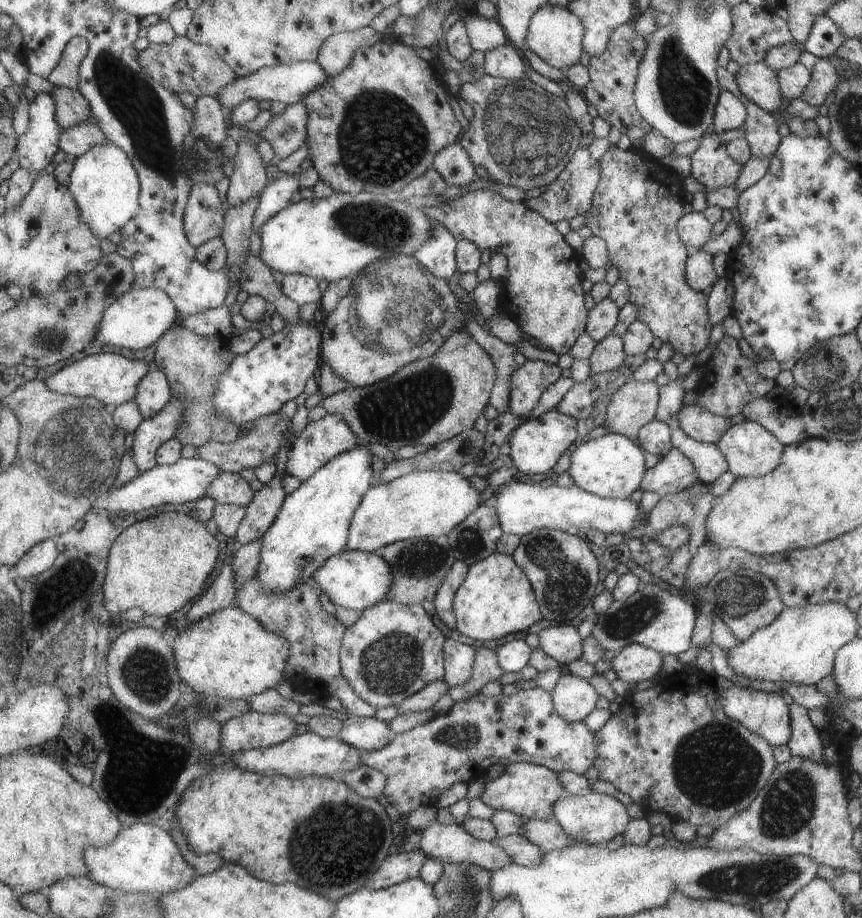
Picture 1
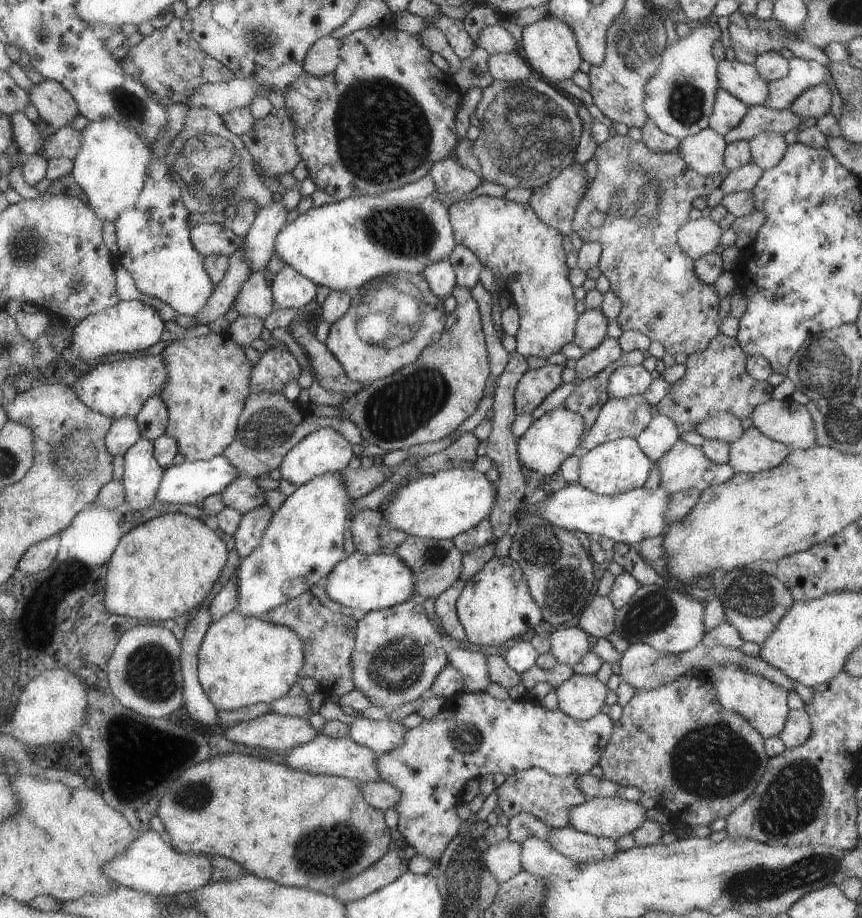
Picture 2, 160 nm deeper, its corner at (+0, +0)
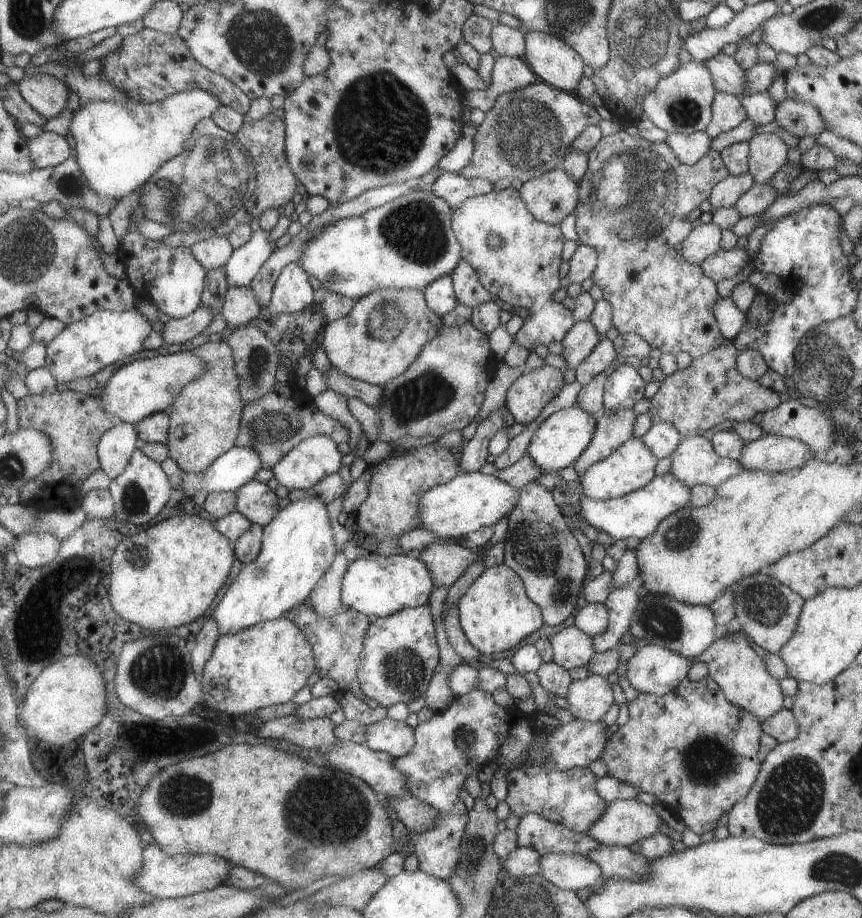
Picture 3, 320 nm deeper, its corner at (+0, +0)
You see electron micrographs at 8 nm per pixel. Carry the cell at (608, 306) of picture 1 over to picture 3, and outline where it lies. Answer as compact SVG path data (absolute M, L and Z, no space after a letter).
M589 320L577 322L560 341L563 344L560 356L567 363L567 367L575 369L581 360L594 351L600 340L595 326Z

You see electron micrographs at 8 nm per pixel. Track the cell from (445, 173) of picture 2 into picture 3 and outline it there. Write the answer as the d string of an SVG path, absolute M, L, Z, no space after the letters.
M442 172L432 184L431 192L443 198L452 209L457 209L463 200L492 191L489 180L465 178L461 172Z

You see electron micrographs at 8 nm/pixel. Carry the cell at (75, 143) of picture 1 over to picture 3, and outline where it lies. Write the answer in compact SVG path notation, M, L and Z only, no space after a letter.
M43 131L36 138L30 138L28 144L31 150L31 160L35 162L37 169L58 166L73 157L73 152L76 152L76 150L71 150L65 136L54 132Z

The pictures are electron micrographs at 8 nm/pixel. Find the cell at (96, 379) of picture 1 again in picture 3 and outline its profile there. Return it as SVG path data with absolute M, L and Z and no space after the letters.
M189 351L140 359L125 364L110 377L107 386L103 386L103 396L99 396L99 402L115 421L137 425L155 412L168 412L179 392L191 380L203 376L203 372L207 372L205 362L199 356L189 354Z

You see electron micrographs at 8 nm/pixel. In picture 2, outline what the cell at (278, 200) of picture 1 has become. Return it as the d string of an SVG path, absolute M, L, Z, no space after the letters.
M283 200L273 201L259 210L243 246L245 258L251 262L249 266L254 272L267 268L269 260L275 256L277 234L287 223L288 212Z

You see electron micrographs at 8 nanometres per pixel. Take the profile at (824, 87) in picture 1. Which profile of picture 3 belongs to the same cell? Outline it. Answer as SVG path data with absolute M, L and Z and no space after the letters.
M785 99L776 106L774 116L784 131L798 139L826 130L819 110L807 102Z

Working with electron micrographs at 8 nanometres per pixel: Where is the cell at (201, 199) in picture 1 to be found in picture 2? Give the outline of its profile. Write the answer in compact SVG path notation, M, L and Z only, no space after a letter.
M196 224L192 229L192 242L195 249L203 257L211 254L231 256L237 248L243 245L243 237L233 232L232 228L225 228L220 224Z

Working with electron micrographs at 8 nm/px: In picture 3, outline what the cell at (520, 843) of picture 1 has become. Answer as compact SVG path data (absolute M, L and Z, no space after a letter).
M544 854L539 859L540 874L564 891L575 891L597 883L602 874L597 864L585 855Z

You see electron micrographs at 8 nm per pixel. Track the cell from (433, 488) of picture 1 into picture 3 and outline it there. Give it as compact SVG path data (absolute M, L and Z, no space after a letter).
M478 471L460 472L449 483L432 488L422 496L420 517L423 528L435 533L438 538L457 539L477 531L479 527L492 527L499 519L514 510L519 498L519 490L493 475L484 475Z

